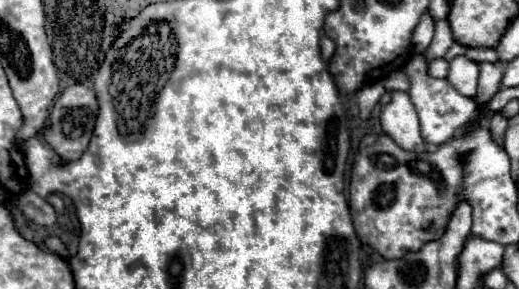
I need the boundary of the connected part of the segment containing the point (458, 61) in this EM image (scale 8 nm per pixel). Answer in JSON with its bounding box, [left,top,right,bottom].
[447,57,479,97]

